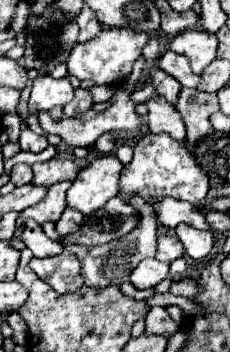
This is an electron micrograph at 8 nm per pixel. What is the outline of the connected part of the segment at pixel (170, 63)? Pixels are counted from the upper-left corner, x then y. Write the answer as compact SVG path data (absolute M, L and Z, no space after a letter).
M167 50L161 54L159 62L157 62L157 68L161 68L163 72L167 72L169 76L177 78L177 82L183 86L183 88L195 88L199 84L199 76L191 72L189 68L189 60L183 58L181 54L173 52L173 50Z

